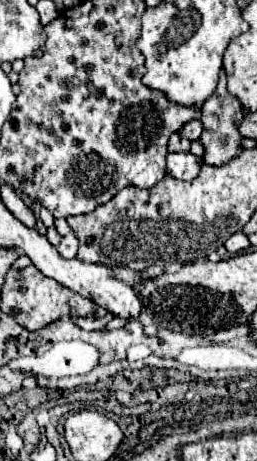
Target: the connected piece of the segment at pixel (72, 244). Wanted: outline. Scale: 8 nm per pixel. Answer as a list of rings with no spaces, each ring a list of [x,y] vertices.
[[[70,232],[70,234],[66,234],[62,238],[62,242],[58,244],[58,252],[64,258],[76,258],[76,254],[78,254],[78,238],[74,238],[74,232]]]

